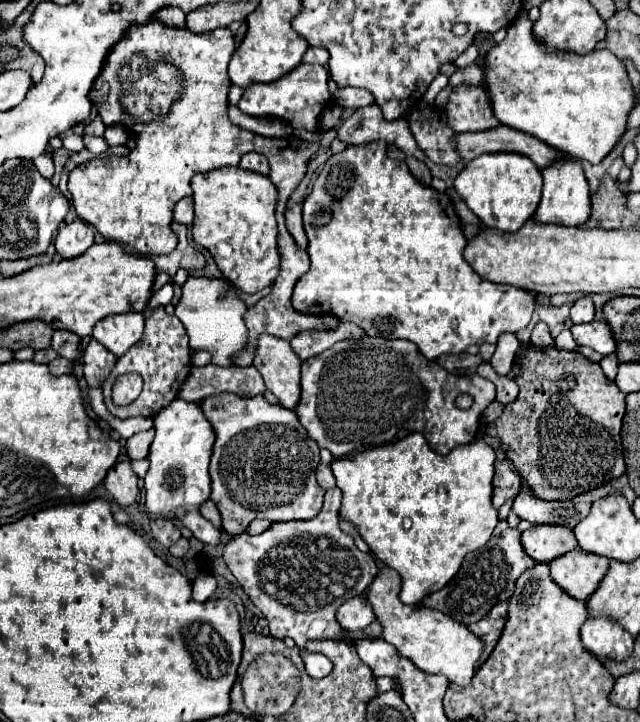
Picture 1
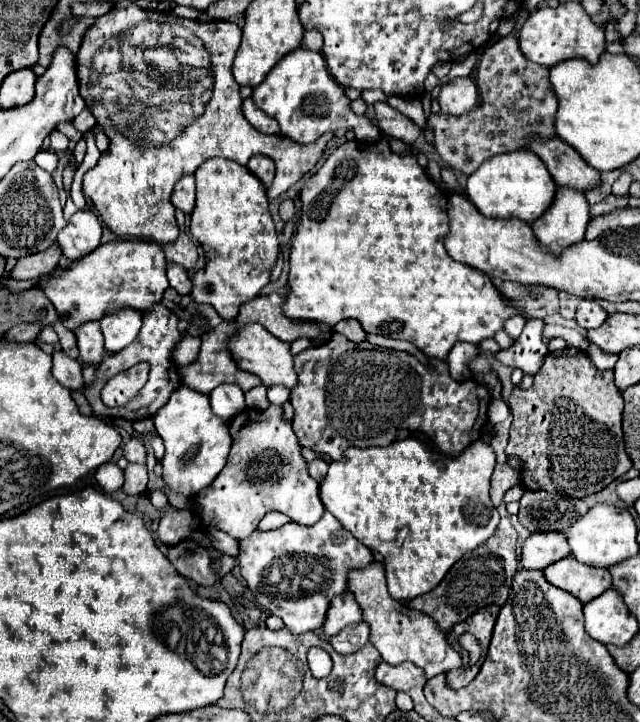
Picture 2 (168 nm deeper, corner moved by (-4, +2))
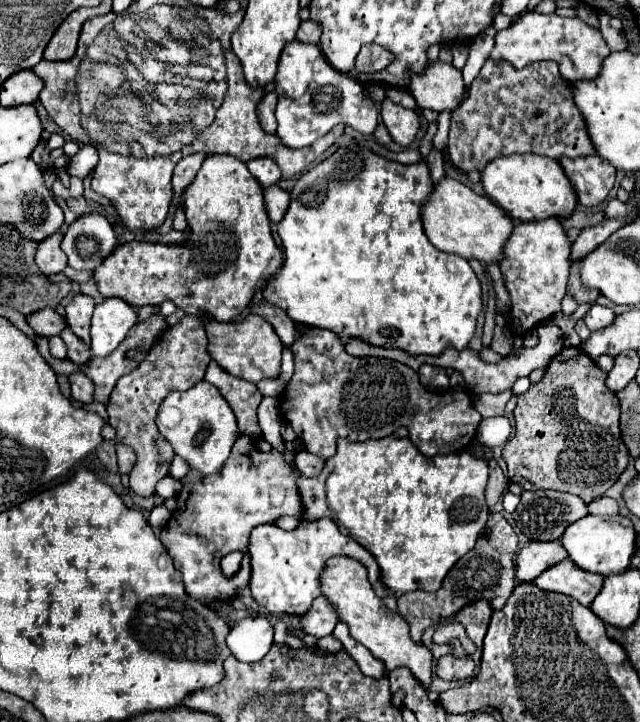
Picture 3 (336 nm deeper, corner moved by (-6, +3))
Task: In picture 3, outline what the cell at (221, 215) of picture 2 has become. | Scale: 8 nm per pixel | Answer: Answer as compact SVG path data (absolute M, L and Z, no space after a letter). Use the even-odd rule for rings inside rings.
M210 155L204 159L194 183L184 191L182 209L188 221L188 239L182 244L148 243L130 241L118 245L116 251L104 259L104 263L94 271L94 281L102 297L124 299L132 307L160 305L170 299L178 309L198 317L212 317L220 323L230 323L242 315L256 291L264 289L266 281L282 267L282 251L276 247L270 219L264 209L262 185L250 175L248 167L228 155Z

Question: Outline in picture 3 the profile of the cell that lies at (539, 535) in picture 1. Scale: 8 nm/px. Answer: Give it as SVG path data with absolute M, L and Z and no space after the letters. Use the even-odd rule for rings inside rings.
M530 541L516 559L516 583L532 583L540 573L550 569L552 565L564 561L566 549L554 541L554 543L540 543Z

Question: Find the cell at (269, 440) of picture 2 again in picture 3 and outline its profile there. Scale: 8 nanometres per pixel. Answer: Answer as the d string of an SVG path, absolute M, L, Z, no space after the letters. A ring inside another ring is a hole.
M240 435L232 447L226 467L214 475L198 475L190 471L182 479L182 491L176 495L176 511L160 533L178 571L184 577L186 593L204 605L226 603L250 583L248 539L256 525L276 523L282 515L302 513L302 503L296 487L296 469L284 461L280 451L262 453L256 449L254 439ZM232 551L244 553L244 563L234 579L220 575L220 559Z

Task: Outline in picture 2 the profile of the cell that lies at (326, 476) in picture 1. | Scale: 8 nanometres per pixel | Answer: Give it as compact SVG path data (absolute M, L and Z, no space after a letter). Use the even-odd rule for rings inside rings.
M316 458L316 460L312 460L312 462L308 464L308 470L310 470L310 476L312 476L314 480L322 482L324 476L326 476L326 472L328 472L328 462L326 462L324 458Z

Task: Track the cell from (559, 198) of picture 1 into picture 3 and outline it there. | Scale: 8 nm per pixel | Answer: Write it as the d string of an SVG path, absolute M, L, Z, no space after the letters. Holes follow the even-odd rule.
M546 219L536 223L518 223L502 249L500 271L510 295L510 311L504 313L508 325L516 335L522 335L538 323L554 317L560 311L560 301L566 295L570 273L570 241L560 219Z

